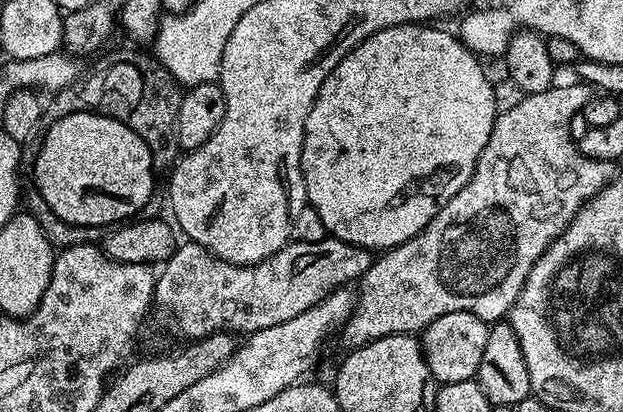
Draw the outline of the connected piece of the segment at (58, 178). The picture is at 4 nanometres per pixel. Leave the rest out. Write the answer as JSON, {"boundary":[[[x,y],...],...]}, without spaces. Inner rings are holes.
{"boundary":[[[75,111],[70,117],[54,121],[43,132],[40,139],[40,152],[34,168],[34,185],[38,193],[50,205],[50,209],[62,221],[79,227],[93,229],[111,228],[123,224],[140,211],[152,199],[152,150],[124,123],[123,118],[102,115],[94,111]]]}

